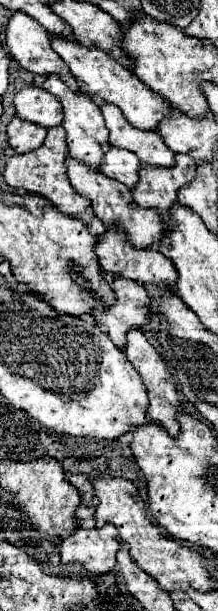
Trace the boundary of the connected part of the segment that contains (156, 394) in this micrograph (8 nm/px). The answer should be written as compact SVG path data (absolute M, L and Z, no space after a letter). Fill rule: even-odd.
M132 329L128 333L128 343L126 343L126 357L128 361L134 365L134 369L138 371L138 375L144 379L144 385L148 389L148 399L150 399L150 407L148 407L148 417L156 423L162 425L172 437L178 435L180 425L178 425L178 413L182 409L182 401L176 389L176 377L168 371L162 355L150 345L150 341L146 339L146 335L142 331Z

